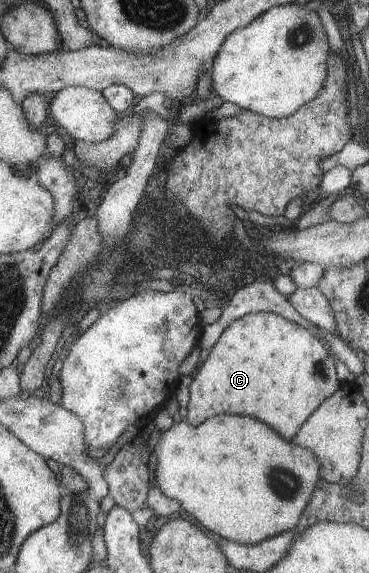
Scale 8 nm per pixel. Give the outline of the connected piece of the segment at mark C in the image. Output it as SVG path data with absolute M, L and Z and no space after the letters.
M265 311L249 313L232 320L210 348L205 361L187 387L187 424L199 426L213 415L241 414L269 425L285 440L297 434L301 424L323 400L329 398L339 384L336 376L336 358L319 337L293 321Z

